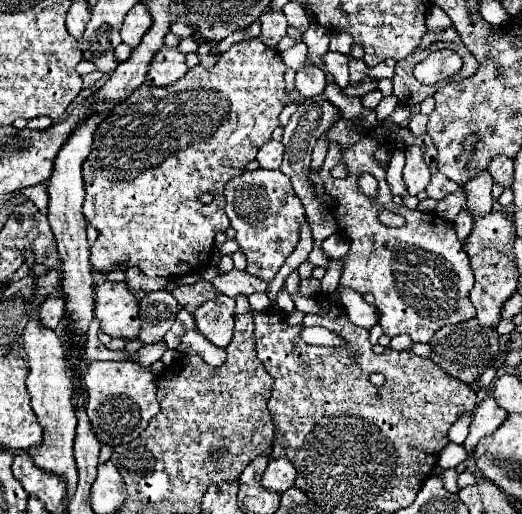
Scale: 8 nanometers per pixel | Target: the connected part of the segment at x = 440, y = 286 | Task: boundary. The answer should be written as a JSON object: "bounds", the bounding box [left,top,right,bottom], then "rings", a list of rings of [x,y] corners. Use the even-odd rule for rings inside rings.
{"bounds":[321,133,475,343],"rings":[[[365,133],[363,139],[351,147],[331,143],[321,169],[321,181],[333,199],[333,217],[351,241],[339,285],[353,287],[359,293],[371,293],[375,297],[379,325],[385,335],[395,337],[407,333],[415,343],[429,343],[441,327],[475,317],[475,307],[469,301],[473,287],[469,259],[451,221],[439,217],[437,213],[411,211],[405,205],[395,205],[391,201],[391,191],[385,181],[387,167],[373,159],[377,147],[379,143],[375,143],[369,133]],[[337,163],[345,163],[349,167],[349,177],[335,179],[331,175],[331,169]],[[363,173],[371,173],[379,181],[377,199],[359,191],[359,177]],[[379,211],[403,215],[405,225],[395,229],[383,225],[377,217]]]}

